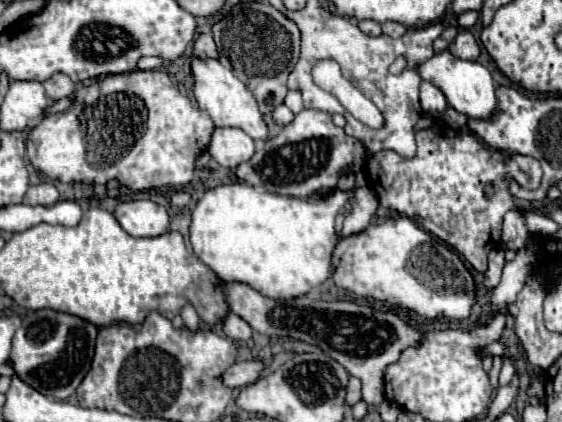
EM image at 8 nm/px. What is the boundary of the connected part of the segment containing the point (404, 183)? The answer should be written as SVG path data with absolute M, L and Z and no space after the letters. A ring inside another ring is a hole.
M428 127L418 131L418 155L410 161L402 159L396 153L390 151L378 151L370 153L366 157L366 167L364 175L368 181L368 187L378 195L378 201L384 209L398 211L400 215L414 217L418 225L422 225L426 231L434 233L442 241L450 243L458 253L466 257L478 271L486 271L486 259L492 249L498 249L500 237L502 237L502 221L508 211L520 211L520 207L514 203L514 197L510 197L510 181L520 183L524 189L538 189L542 181L542 167L538 159L530 155L520 155L520 153L506 153L502 149L492 149L482 143L476 135L472 135L466 129L460 131L450 131L450 137L446 139L440 129ZM486 185L494 187L494 195L486 195Z

